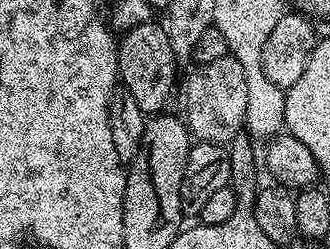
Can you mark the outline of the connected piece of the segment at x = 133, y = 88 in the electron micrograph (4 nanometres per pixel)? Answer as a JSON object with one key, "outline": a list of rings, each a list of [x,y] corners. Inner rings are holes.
{"outline":[[[148,21],[136,25],[120,38],[117,46],[117,75],[124,92],[135,99],[135,107],[139,107],[139,111],[146,115],[157,115],[164,110],[161,108],[168,103],[169,96],[173,93],[177,72],[179,66],[175,52],[171,51],[171,42],[164,24]]]}

